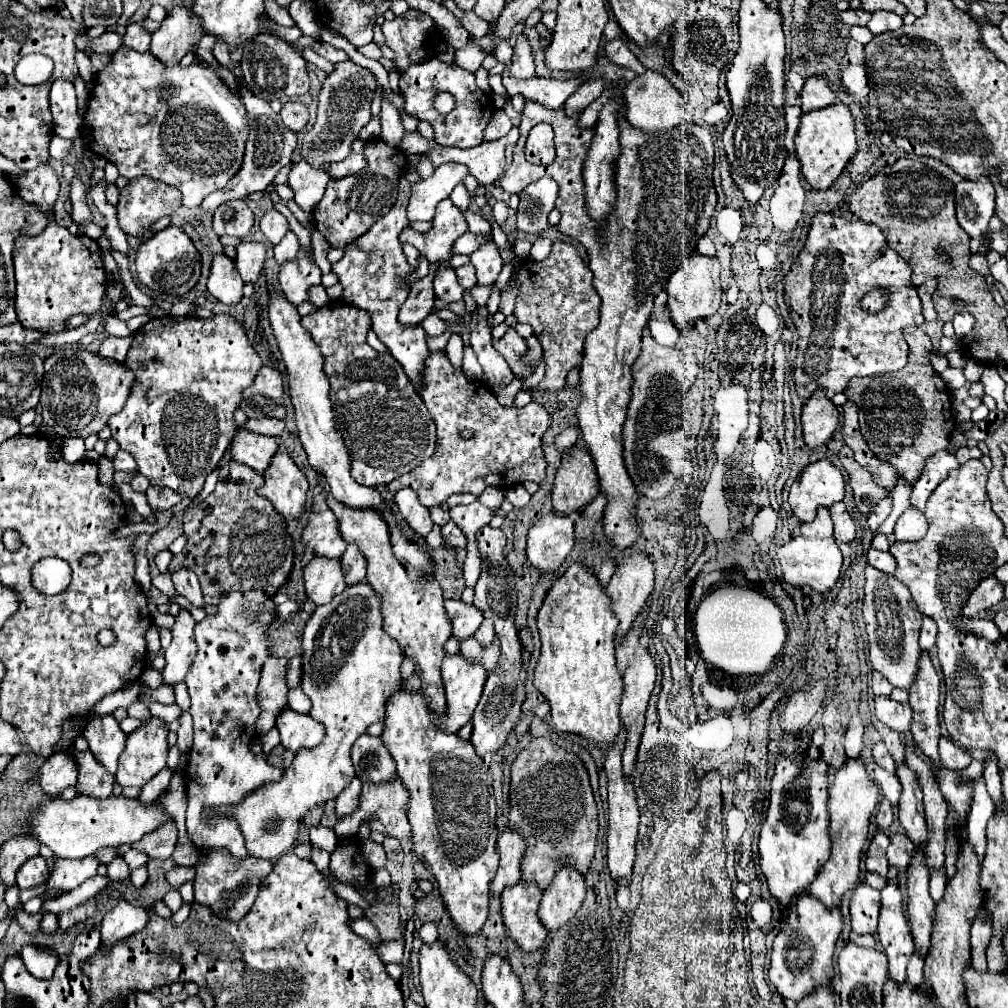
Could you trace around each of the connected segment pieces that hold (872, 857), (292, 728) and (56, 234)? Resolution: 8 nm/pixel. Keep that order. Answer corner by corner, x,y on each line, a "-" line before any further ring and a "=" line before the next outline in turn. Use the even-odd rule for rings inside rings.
877,830
873,840
871,840
871,846
867,850
867,858
865,858
865,866
867,866
867,872
875,872
879,876
887,876
887,846
889,846
889,836
883,832
883,830
=
283,710
277,720
277,730
281,734
281,744
289,752
299,752
303,748
315,748
321,744
325,736
323,724
313,720
307,714
299,714
295,710
=
51,222
39,236
19,236
13,244
13,266
15,266
15,280
17,280
17,296
15,296
15,310
17,318
27,328
39,328
43,332
63,332
63,326
69,316
73,314
93,314
101,308
101,300
105,296
107,280
105,280
105,266
101,260
101,248
89,236
77,234
73,236
67,228

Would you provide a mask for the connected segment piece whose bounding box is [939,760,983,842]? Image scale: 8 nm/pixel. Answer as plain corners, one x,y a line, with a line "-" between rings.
972,760
967,770
957,774
957,772
947,772
945,768
939,770
939,786
941,786
941,792
949,804
949,816
947,816
947,830
953,830
955,838
959,842
967,842
967,818
969,818
969,812
971,812
971,804
973,804
973,794
971,794
971,788
967,784
967,778
975,779
982,777
983,775
983,762

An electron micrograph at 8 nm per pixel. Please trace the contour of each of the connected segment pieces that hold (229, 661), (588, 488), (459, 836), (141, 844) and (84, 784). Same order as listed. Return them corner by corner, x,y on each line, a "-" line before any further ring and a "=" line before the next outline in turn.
261,588
223,594
217,604
217,614
205,616
205,620
195,626
199,650
185,680
191,694
189,714
193,716
195,728
189,766
183,776
189,798
187,834
197,848
227,848
235,858
249,856
239,826
225,818
211,818
205,824
201,812
219,806
233,806
261,784
279,780
283,774
267,762
267,754
255,754
251,750
253,742
259,738
259,734
255,734
255,724
261,714
257,686
261,680
261,668
271,656
267,630
275,620
277,606
273,604
273,596
265,594
=
575,442
561,458
551,494
553,508
563,514
579,510
599,494
599,478
585,442
=
395,692
395,696
391,696
391,700
387,702
387,716
383,720
385,732
381,734
381,738
397,764
397,774
411,792
409,820
413,826
413,850
423,860
427,870
437,878
441,900
445,902
455,926
463,934
477,934
487,920
489,882
493,880
495,868
499,864
493,774
489,772
489,766
483,762
483,758
475,756
475,748
469,740
463,740
459,734
443,732
431,722
429,714
429,704
427,700
423,700
421,692
=
171,822
171,824
159,826
151,834
145,834
139,842
131,844
131,848
147,854
149,858
165,860
173,854
175,844
177,844
177,828
175,828
175,822
=
73,750
75,760
79,764
79,782
77,782
77,792
95,796
95,798
107,798
111,796
115,776
109,774
103,764
99,764
93,754
87,752
77,752

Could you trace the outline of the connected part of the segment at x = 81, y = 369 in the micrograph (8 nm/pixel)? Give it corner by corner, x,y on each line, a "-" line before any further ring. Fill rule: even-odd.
83,348
55,350
45,360
45,376
41,392
43,422
53,426
57,436
87,438
89,434
99,432
107,424
109,416
121,412
133,382
135,374
123,362
103,358

